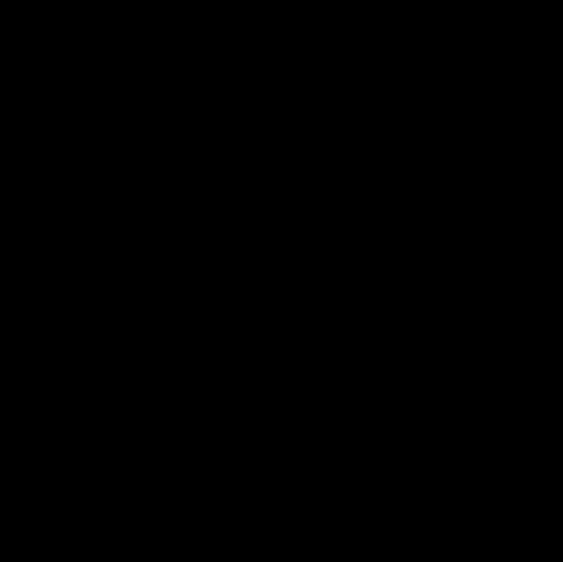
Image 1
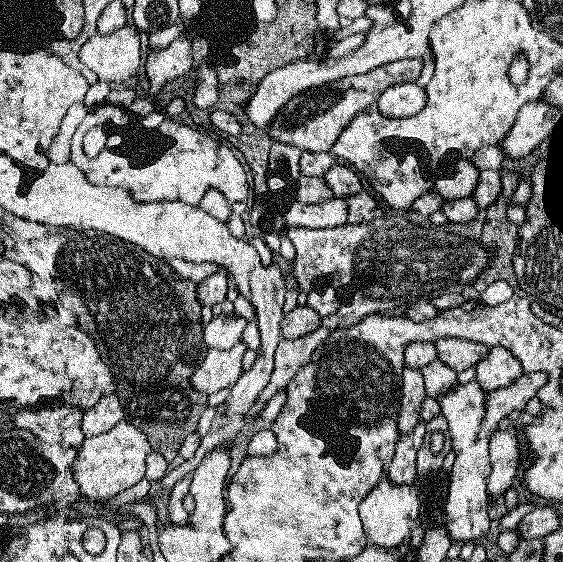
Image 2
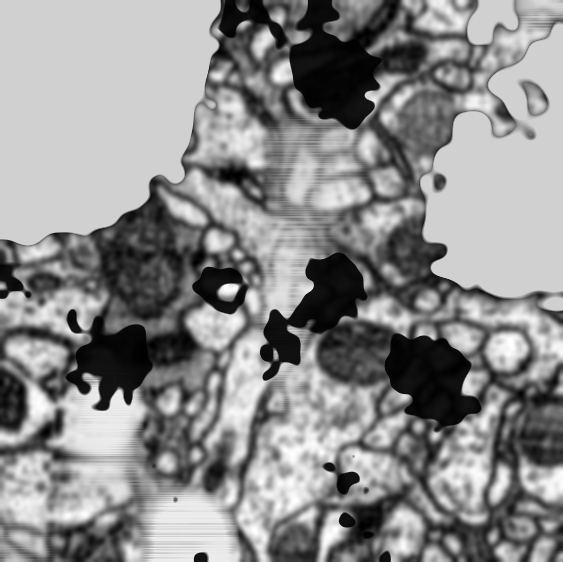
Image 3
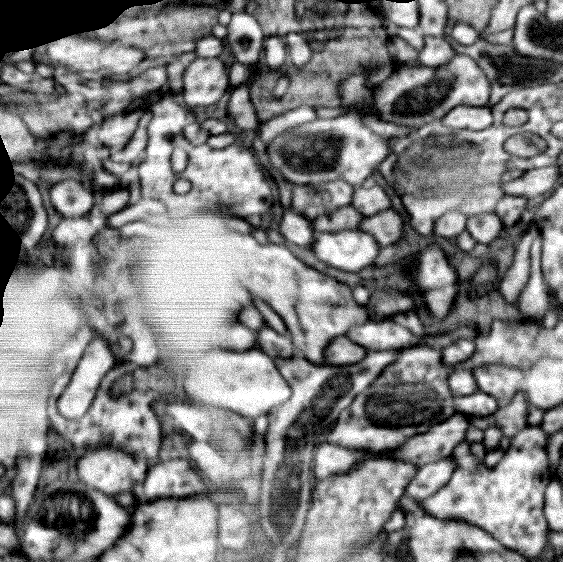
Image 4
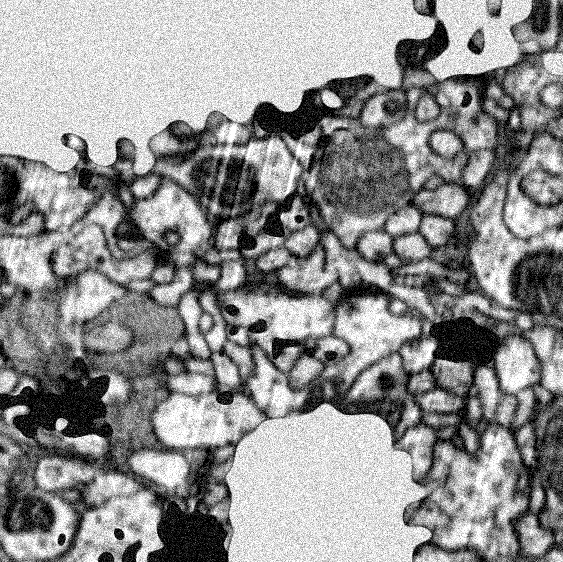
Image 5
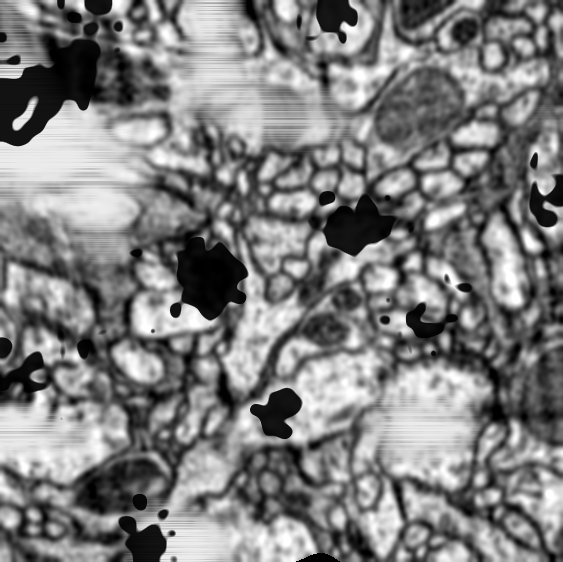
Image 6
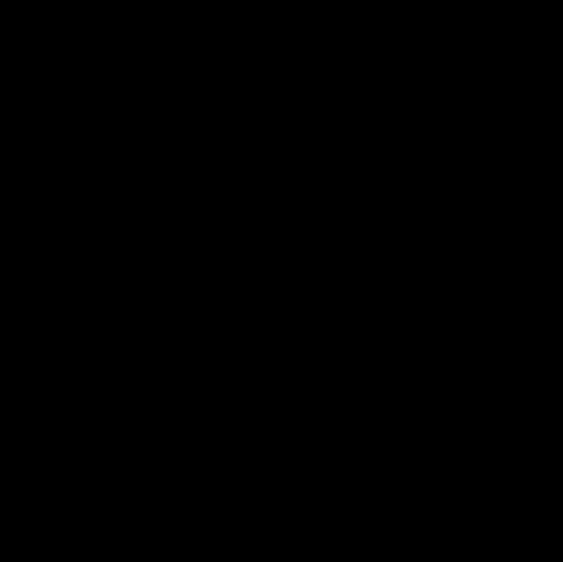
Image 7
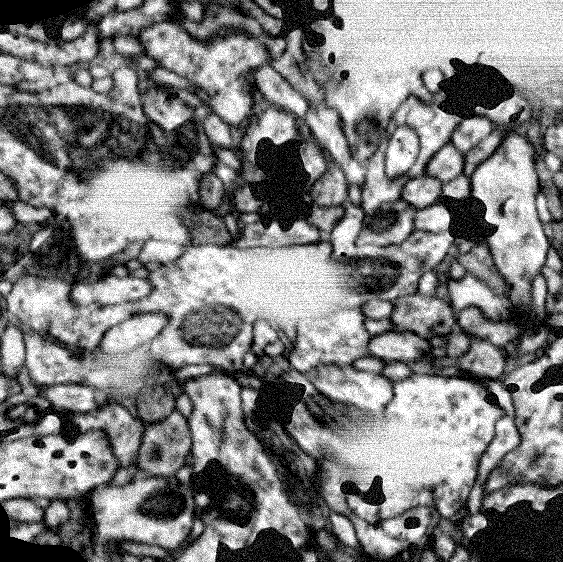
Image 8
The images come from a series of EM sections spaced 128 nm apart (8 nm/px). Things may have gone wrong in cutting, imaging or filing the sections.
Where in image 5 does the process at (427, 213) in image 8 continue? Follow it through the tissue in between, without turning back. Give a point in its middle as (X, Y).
(410, 248)

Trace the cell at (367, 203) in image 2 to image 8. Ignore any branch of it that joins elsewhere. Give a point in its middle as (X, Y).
(324, 219)

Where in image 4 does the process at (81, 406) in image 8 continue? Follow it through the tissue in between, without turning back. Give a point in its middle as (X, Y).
(176, 479)

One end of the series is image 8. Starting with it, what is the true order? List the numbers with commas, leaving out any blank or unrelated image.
8, 6, 5, 4, 3, 2

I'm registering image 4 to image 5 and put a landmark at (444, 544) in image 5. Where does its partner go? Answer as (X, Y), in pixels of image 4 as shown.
(449, 531)

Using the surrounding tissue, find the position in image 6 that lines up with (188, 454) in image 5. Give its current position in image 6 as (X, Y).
(176, 348)

